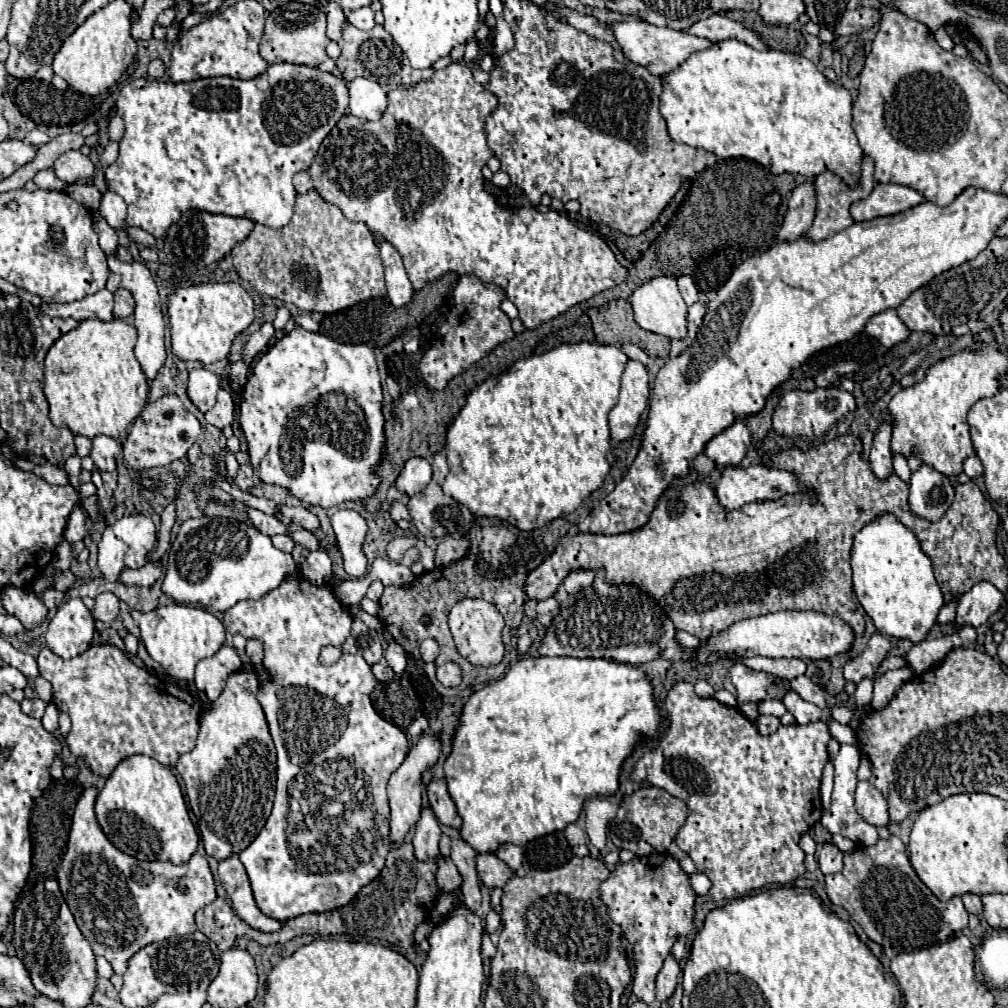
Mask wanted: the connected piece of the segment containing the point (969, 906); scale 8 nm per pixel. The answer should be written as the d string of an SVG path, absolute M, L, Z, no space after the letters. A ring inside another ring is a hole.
M962 895L962 901L968 913L974 913L974 915L982 913L982 901L978 895Z

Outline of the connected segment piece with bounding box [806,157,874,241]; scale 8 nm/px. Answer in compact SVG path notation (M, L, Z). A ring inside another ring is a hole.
M864 157L864 163L862 163L862 177L860 177L860 183L856 189L850 189L846 187L834 173L826 171L826 173L820 173L814 177L812 185L814 185L814 193L816 193L816 219L814 219L814 225L810 227L810 231L806 233L806 237L810 241L822 241L822 239L828 239L832 235L836 235L838 231L850 227L854 221L850 217L850 205L854 201L860 201L860 199L866 199L872 189L874 189L874 179L872 179L872 173L874 173L874 163L870 157Z

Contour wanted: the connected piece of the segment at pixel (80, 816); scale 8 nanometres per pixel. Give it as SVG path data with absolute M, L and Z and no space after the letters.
M88 787L78 799L78 805L72 817L68 849L62 857L62 865L56 873L56 879L76 919L76 925L82 931L82 935L88 939L88 943L92 945L94 955L102 955L118 975L124 975L128 969L130 957L138 949L154 941L164 941L176 935L194 933L196 911L210 905L216 899L216 891L214 891L214 879L212 879L208 861L200 853L194 853L190 861L184 865L174 865L170 861L138 861L130 855L124 855L116 847L112 847L112 843L108 843L106 835L100 831L96 823L96 813L94 813L96 793L98 793L96 787Z

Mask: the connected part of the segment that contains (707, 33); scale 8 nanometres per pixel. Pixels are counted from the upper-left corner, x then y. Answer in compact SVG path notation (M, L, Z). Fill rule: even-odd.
M718 13L690 25L688 33L696 35L696 37L706 37L706 39L712 39L712 41L724 41L724 39L734 37L734 39L740 39L740 41L752 45L758 51L764 49L764 43L758 39L758 35L754 31L750 31L742 23L732 21L726 15L718 15Z

